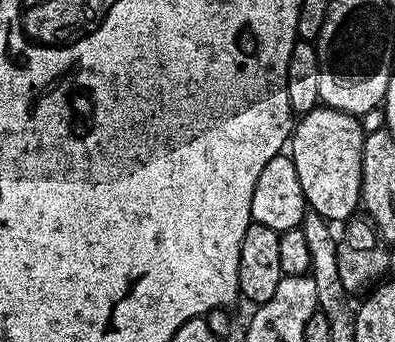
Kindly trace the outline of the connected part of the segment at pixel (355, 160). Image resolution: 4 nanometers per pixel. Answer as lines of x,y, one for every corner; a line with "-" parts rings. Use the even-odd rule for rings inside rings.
324,104
302,115
292,129
289,155
297,169
297,178
300,179
308,207
330,223
348,221
362,203
360,188
363,144
364,133
360,119

